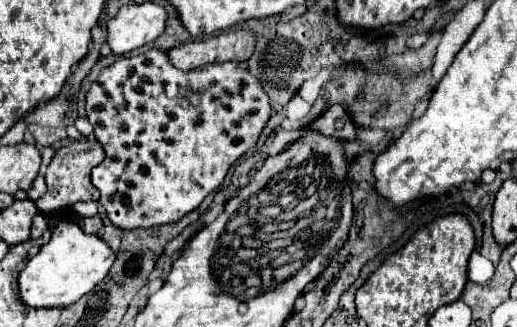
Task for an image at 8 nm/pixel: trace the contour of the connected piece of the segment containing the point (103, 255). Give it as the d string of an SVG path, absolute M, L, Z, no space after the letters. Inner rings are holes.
M61 220L51 232L51 240L17 276L19 298L31 308L65 308L77 302L107 276L115 262L115 252L99 236L85 234L73 220Z

